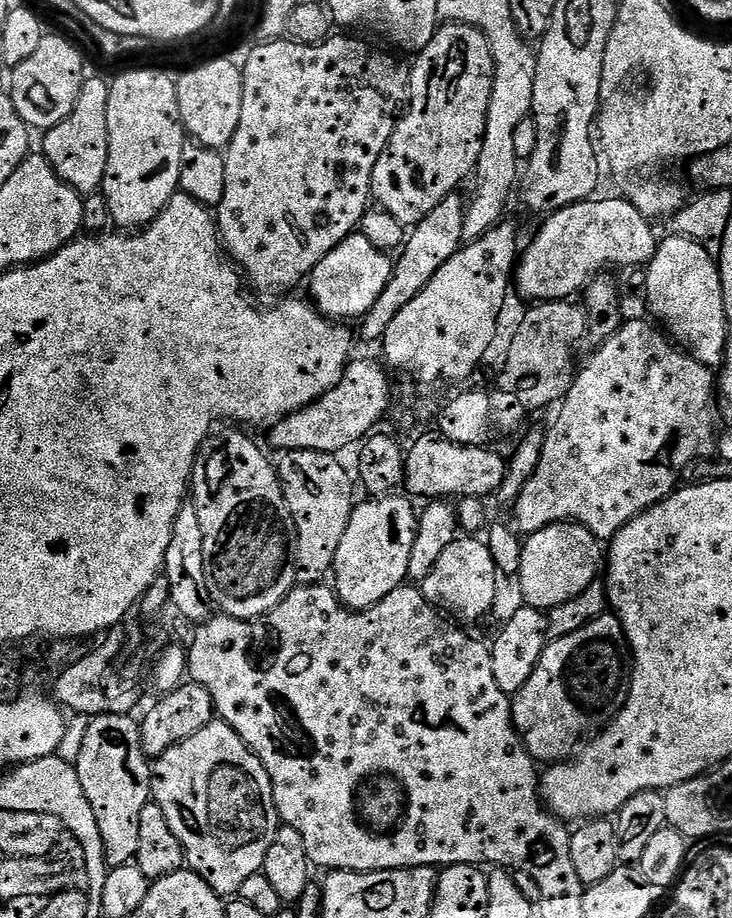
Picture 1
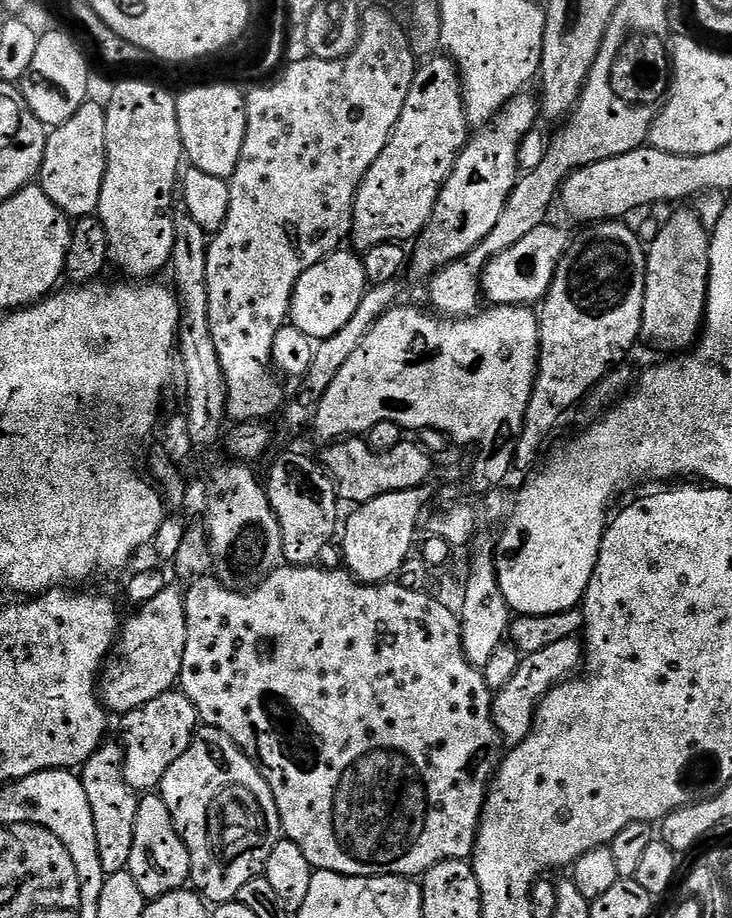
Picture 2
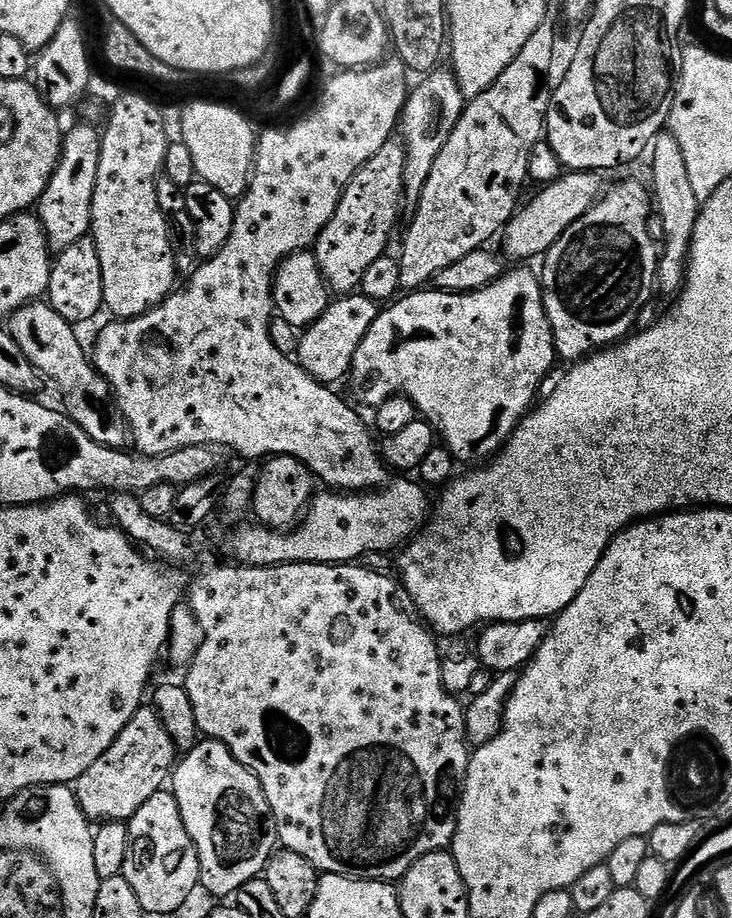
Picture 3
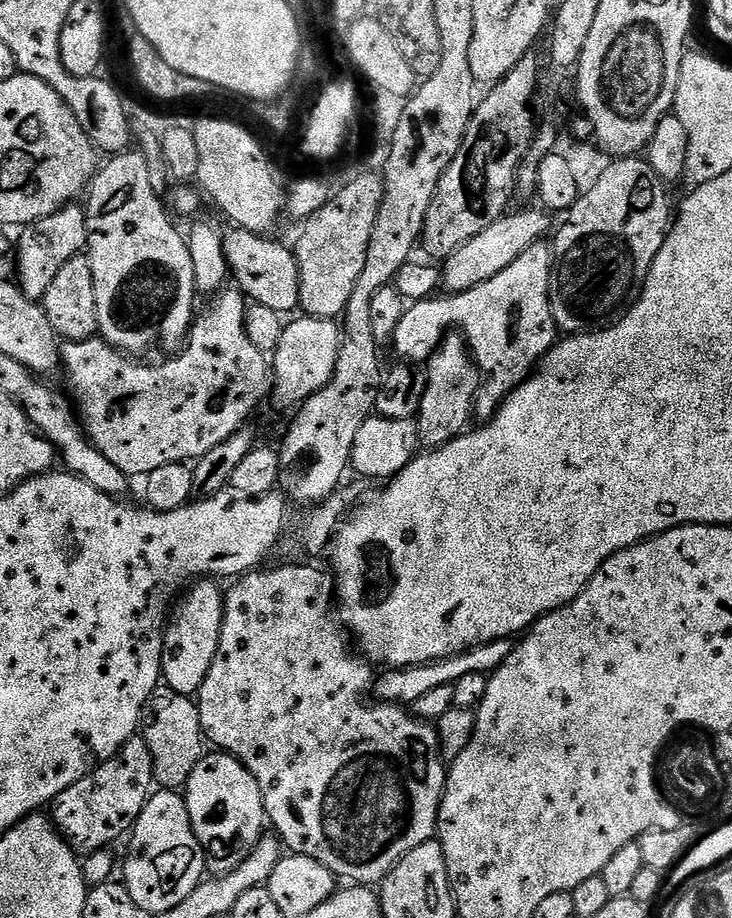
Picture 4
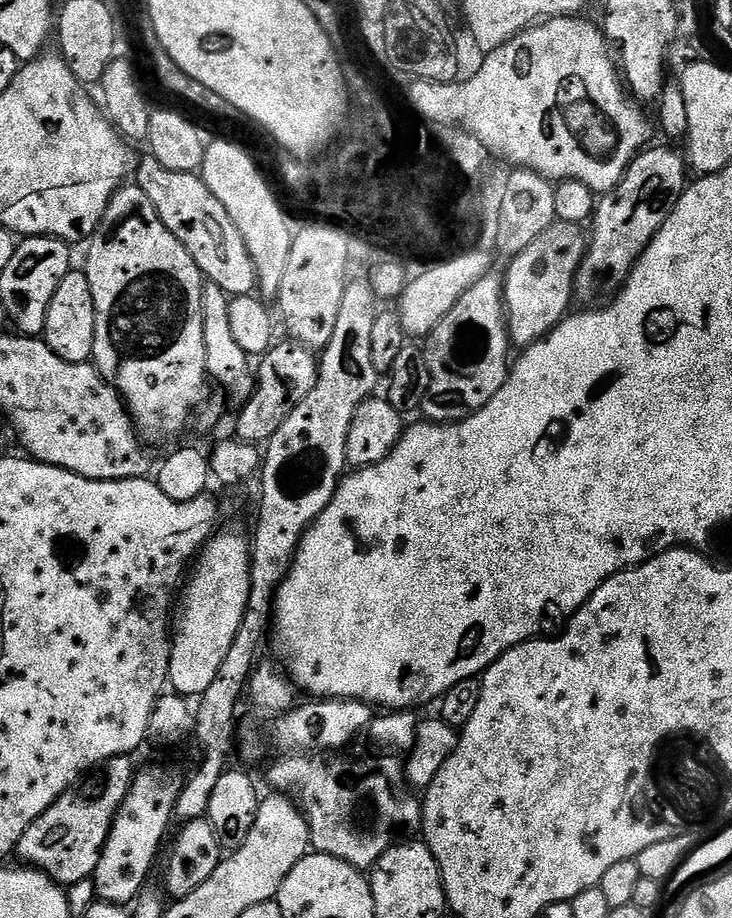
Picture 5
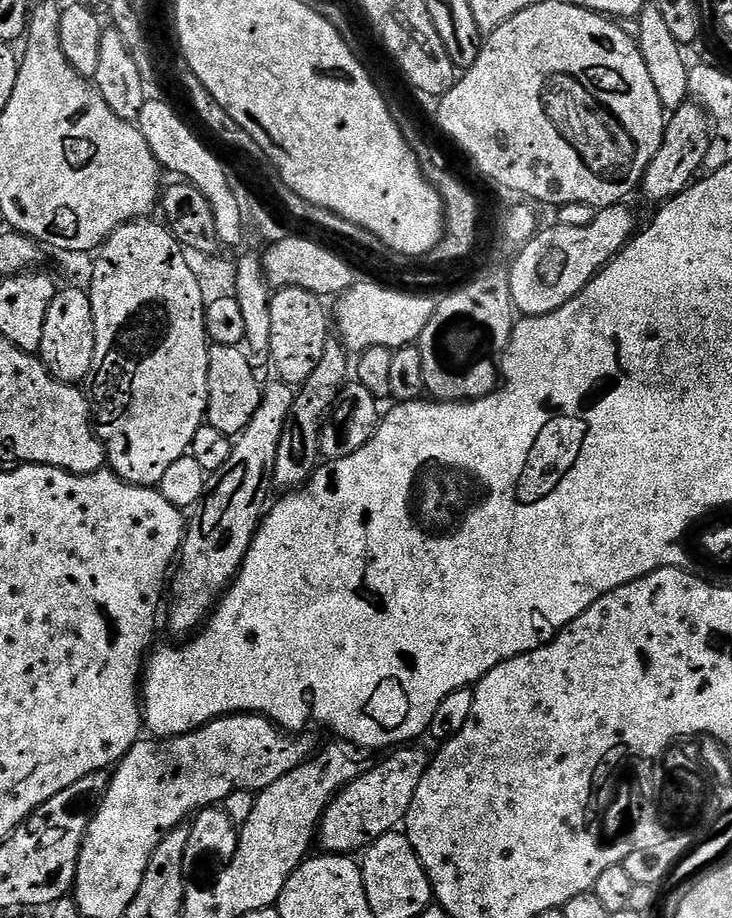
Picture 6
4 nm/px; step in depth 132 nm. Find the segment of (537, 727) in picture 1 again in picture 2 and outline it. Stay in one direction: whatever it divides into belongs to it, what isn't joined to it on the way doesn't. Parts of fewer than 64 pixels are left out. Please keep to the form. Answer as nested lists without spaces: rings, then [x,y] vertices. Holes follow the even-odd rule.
[[[571,636],[538,650],[538,654],[530,654],[521,659],[510,682],[499,688],[492,698],[492,722],[505,745],[515,746],[525,740],[532,729],[532,720],[536,716],[536,707],[540,705],[540,699],[554,685],[577,675],[581,671],[583,658],[583,643],[576,636]]]

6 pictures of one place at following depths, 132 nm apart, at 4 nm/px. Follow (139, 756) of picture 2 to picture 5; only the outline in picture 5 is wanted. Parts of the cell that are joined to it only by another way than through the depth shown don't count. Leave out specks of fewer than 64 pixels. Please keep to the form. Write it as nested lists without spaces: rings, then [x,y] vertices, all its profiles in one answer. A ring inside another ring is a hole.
[[[131,755],[115,756],[99,770],[85,775],[83,779],[67,788],[16,843],[15,855],[21,856],[23,863],[52,879],[55,884],[69,886],[91,881],[96,875],[98,858],[116,821],[118,810],[128,797],[132,779],[136,776],[137,765],[132,765]]]

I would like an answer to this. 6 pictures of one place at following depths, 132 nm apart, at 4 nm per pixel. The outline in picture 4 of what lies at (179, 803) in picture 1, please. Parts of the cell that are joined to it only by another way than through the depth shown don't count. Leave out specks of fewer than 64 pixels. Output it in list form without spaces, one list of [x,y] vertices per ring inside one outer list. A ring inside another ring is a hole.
[[[223,750],[213,753],[213,756],[205,755],[194,767],[182,795],[190,810],[194,834],[204,847],[211,871],[213,868],[213,873],[223,874],[232,872],[250,858],[254,846],[258,846],[261,836],[265,835],[266,817],[262,790],[254,774],[250,774],[250,770],[246,770],[244,763],[235,756]]]

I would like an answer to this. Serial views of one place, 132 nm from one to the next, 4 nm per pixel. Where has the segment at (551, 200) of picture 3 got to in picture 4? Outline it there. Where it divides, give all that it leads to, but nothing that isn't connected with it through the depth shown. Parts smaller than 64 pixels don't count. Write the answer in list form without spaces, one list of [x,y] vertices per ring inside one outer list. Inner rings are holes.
[[[516,212],[505,214],[500,220],[488,226],[480,234],[475,234],[469,241],[460,245],[456,252],[443,261],[442,284],[449,293],[465,292],[490,278],[494,274],[502,274],[518,254],[522,254],[531,244],[541,243],[548,232],[549,213],[540,212]]]

